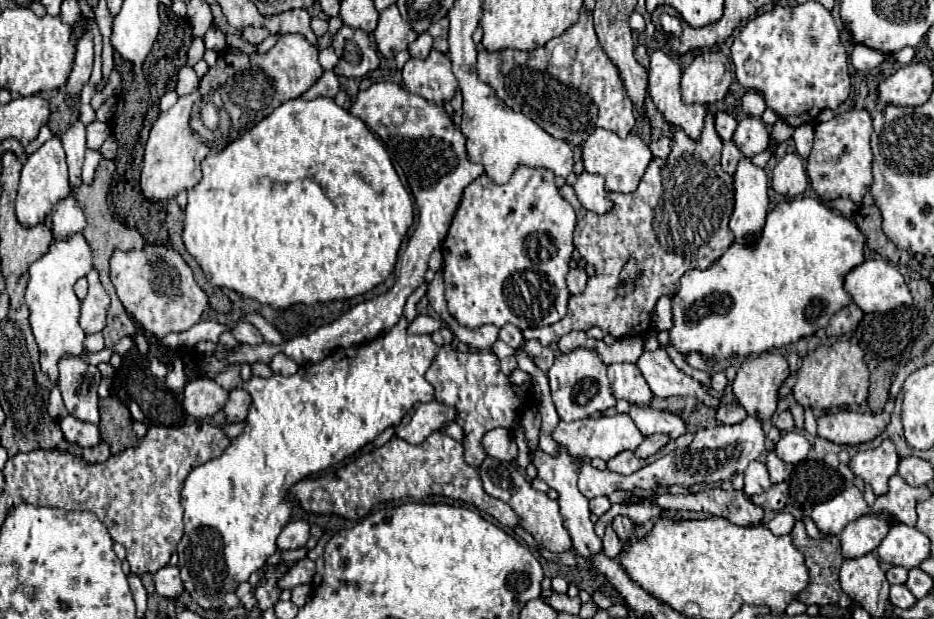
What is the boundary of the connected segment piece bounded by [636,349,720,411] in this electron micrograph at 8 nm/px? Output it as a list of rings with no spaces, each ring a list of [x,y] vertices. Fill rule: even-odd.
[[[644,351],[642,357],[638,357],[636,367],[640,369],[642,377],[650,385],[652,393],[658,397],[670,397],[670,395],[692,395],[698,401],[702,401],[710,409],[720,407],[720,399],[710,395],[704,385],[682,373],[666,355],[666,351]]]

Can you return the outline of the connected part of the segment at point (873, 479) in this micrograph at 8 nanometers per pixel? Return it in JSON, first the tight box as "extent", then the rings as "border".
{"extent":[848,441,900,495],"border":[[[884,441],[876,449],[858,451],[850,459],[848,467],[854,475],[862,477],[874,489],[874,495],[884,495],[888,491],[888,479],[898,471],[898,461],[900,457],[894,443]]]}

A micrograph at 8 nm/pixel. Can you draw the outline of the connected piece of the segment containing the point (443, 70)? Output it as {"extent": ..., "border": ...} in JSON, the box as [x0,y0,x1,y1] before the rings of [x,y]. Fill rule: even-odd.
{"extent":[402,49,458,105],"border":[[[432,49],[426,59],[410,59],[402,69],[402,79],[410,93],[436,105],[448,103],[458,89],[448,55],[436,49]]]}

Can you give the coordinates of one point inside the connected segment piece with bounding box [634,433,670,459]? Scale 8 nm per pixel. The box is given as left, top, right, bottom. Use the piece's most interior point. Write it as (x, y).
(652, 443)

